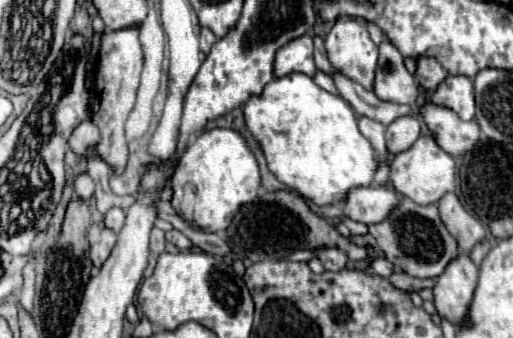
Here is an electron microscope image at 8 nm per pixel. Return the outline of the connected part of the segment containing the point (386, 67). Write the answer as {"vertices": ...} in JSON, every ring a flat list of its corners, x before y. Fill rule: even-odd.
{"vertices":[[386,41,380,45,380,57,372,91,382,101,406,103,406,105,414,105,418,97,418,85,414,77,406,71,404,57,394,45]]}

